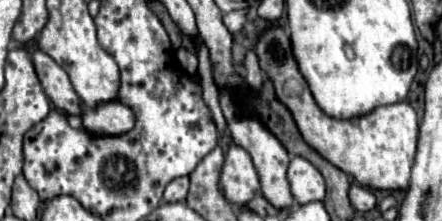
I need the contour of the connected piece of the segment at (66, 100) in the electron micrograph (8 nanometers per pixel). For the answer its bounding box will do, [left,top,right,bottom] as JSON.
[33,53,81,115]

